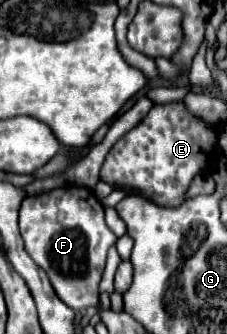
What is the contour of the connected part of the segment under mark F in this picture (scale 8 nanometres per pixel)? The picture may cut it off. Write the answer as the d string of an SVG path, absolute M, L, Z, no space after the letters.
M62 186L24 198L18 214L20 234L30 258L50 276L58 298L72 310L100 306L98 284L108 248L118 240L104 222L104 206L96 194L80 186Z

